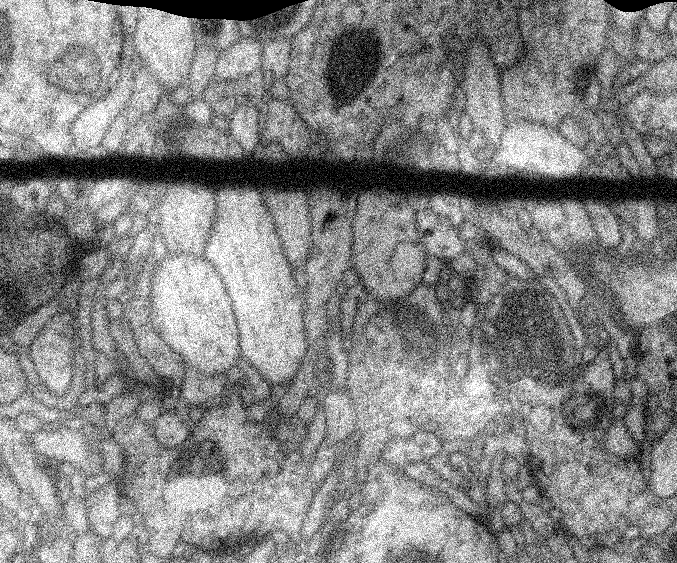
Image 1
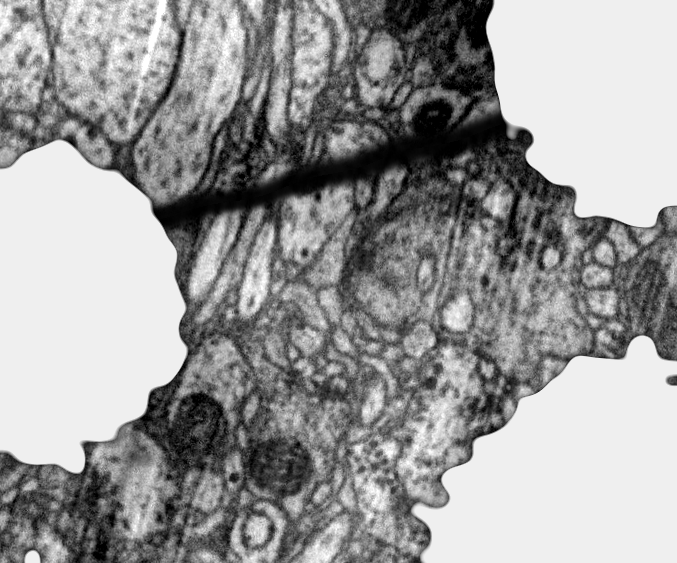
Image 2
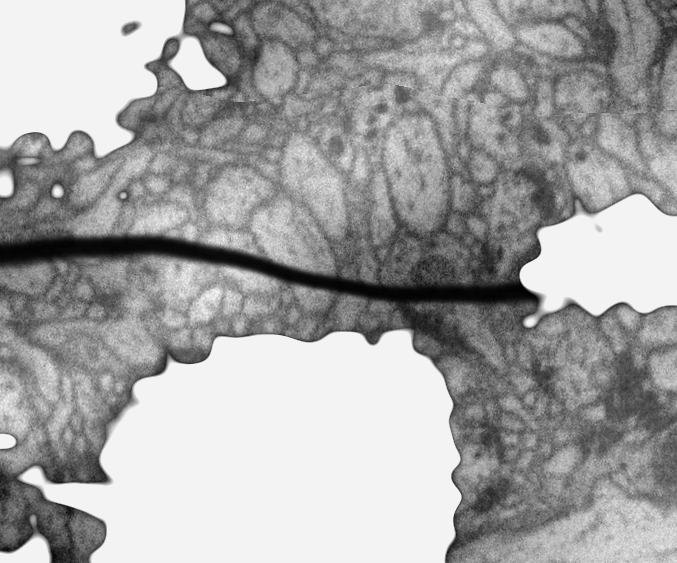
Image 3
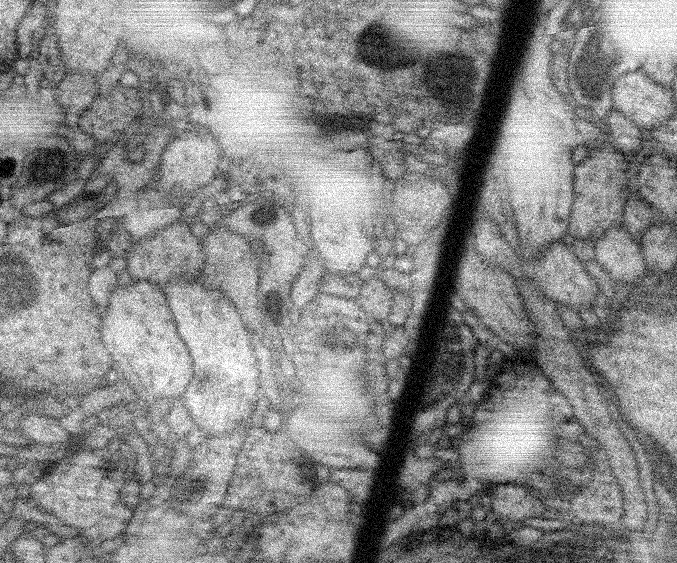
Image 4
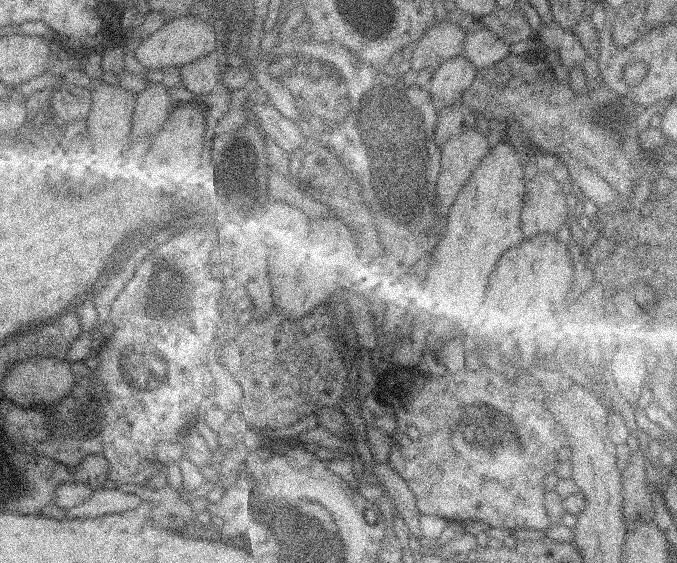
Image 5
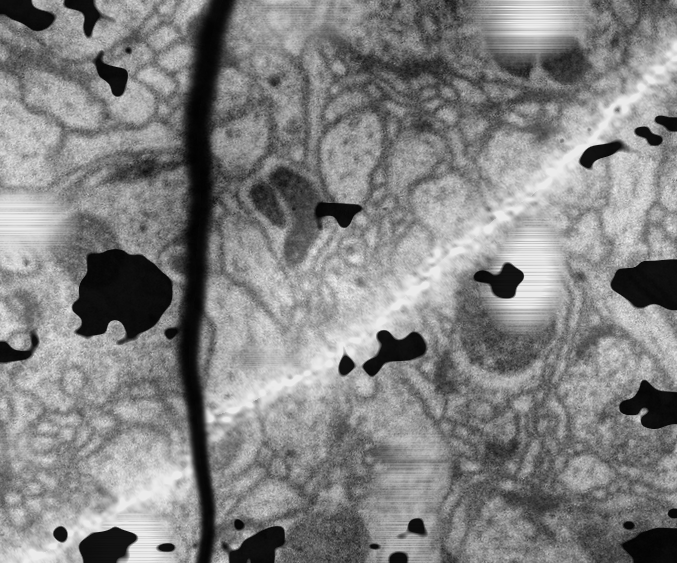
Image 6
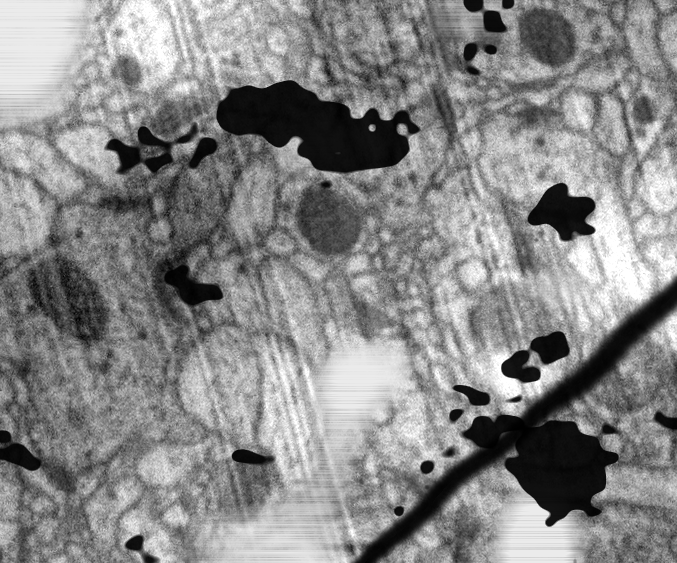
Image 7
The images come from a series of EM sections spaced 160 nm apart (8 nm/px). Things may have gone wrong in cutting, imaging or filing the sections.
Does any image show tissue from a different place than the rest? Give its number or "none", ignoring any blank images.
2

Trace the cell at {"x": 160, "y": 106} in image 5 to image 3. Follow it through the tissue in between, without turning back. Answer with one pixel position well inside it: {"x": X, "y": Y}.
{"x": 612, "y": 137}

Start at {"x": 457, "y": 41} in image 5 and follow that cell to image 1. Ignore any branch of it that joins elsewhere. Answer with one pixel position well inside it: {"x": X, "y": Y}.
{"x": 278, "y": 119}

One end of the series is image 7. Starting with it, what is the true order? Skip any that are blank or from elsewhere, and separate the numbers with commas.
7, 6, 4, 3, 1, 5

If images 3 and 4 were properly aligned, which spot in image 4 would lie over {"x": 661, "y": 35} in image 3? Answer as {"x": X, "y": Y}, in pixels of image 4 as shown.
{"x": 575, "y": 125}

